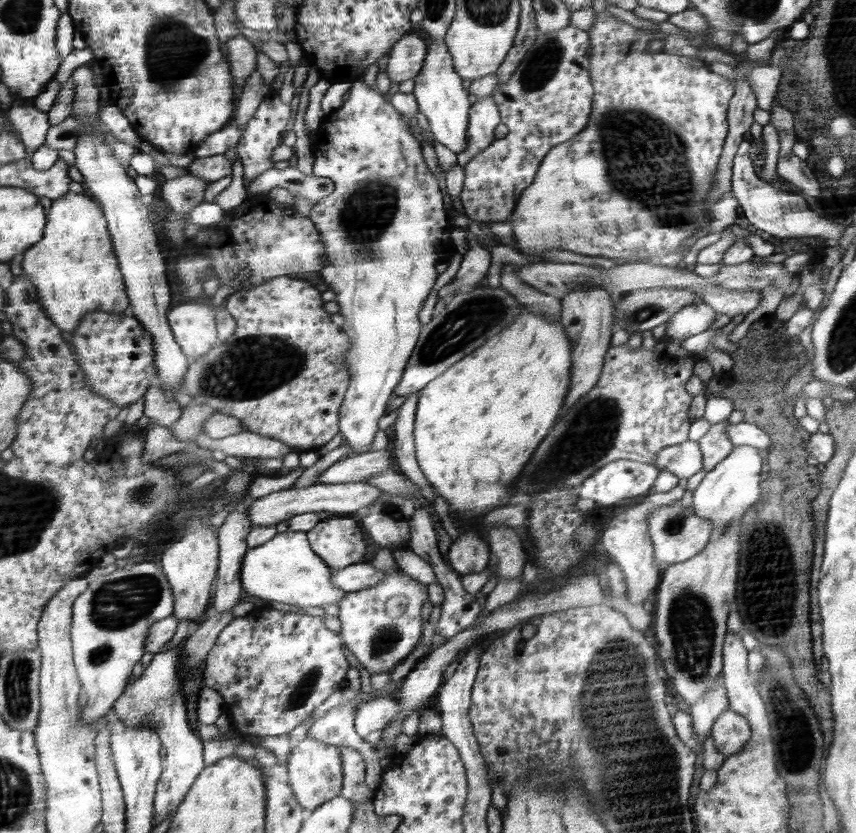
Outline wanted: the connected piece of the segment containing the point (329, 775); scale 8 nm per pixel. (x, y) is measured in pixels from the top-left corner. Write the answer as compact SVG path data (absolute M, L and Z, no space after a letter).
M308 735L295 745L288 756L288 784L294 792L294 796L307 814L317 806L339 797L344 788L344 757L341 747L326 744L323 740L314 739Z

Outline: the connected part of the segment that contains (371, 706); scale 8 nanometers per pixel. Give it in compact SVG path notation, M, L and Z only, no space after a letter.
M378 697L362 702L356 710L354 728L365 739L370 732L384 729L392 718L400 712L400 705L396 698Z

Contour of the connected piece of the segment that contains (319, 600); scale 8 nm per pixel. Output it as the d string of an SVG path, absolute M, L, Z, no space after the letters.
M288 530L276 534L270 541L256 548L249 548L241 567L242 590L248 595L268 600L269 603L283 602L301 608L338 605L347 592L334 586L332 581L334 570L313 552L306 534L307 532Z

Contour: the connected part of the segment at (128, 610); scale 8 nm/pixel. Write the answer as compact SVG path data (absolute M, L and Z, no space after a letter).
M142 562L118 569L114 574L100 576L92 581L90 588L76 601L74 607L73 645L78 672L89 696L88 704L83 708L82 721L104 721L104 717L113 712L114 706L134 677L134 668L146 656L153 627L161 620L174 615L177 609L177 595L168 575L160 562Z

